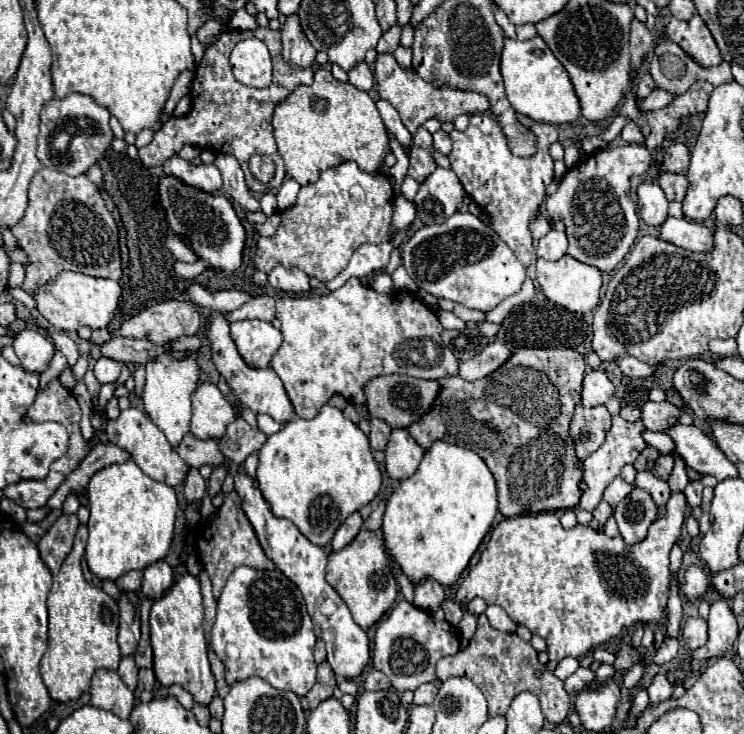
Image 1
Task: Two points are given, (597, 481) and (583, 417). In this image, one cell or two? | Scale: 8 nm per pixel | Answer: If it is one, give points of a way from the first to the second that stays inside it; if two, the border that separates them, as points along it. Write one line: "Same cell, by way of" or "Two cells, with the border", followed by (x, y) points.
Two cells, with the border (586, 459), (592, 453), (594, 453), (594, 451), (597, 451), (600, 448), (600, 445), (604, 443), (607, 432), (610, 430), (611, 427), (611, 416)

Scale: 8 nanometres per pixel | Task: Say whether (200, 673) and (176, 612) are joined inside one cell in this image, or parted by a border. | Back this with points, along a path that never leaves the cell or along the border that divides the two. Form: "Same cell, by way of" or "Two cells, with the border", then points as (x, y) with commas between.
Same cell, by way of (190, 641)

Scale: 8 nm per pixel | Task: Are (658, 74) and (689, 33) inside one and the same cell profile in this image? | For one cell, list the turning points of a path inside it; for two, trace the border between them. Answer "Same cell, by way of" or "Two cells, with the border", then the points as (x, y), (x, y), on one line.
Two cells, with the border (669, 40), (678, 43), (701, 66), (713, 67), (719, 65), (723, 60)

